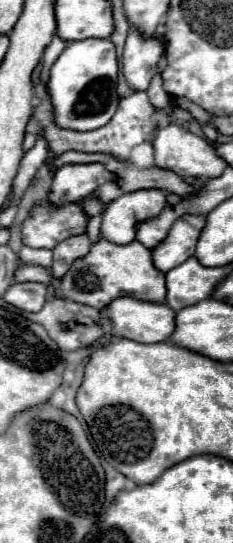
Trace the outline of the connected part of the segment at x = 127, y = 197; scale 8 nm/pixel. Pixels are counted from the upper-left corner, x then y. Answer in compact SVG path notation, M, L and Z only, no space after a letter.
M135 190L121 194L117 200L109 202L103 210L101 234L117 244L133 242L133 226L141 218L151 218L167 206L163 190Z

